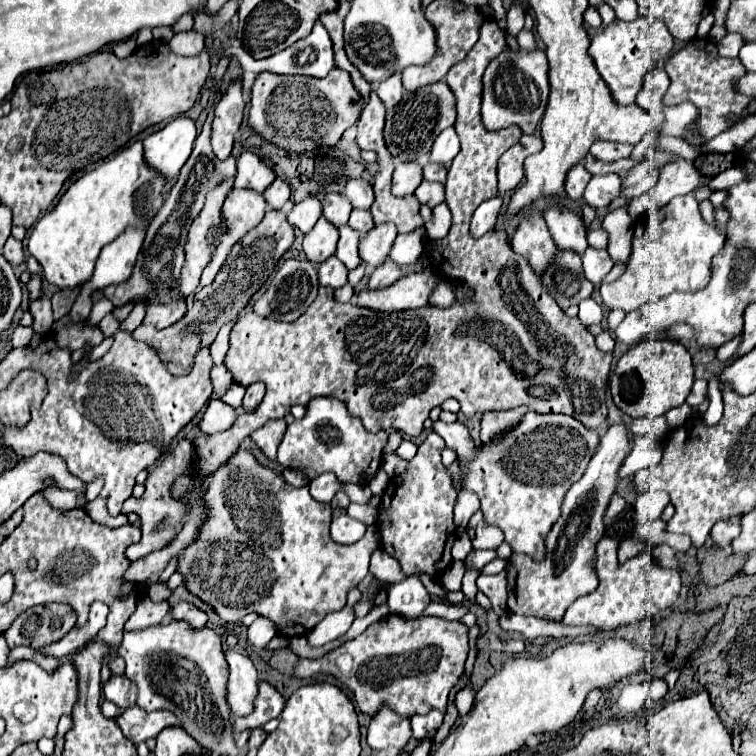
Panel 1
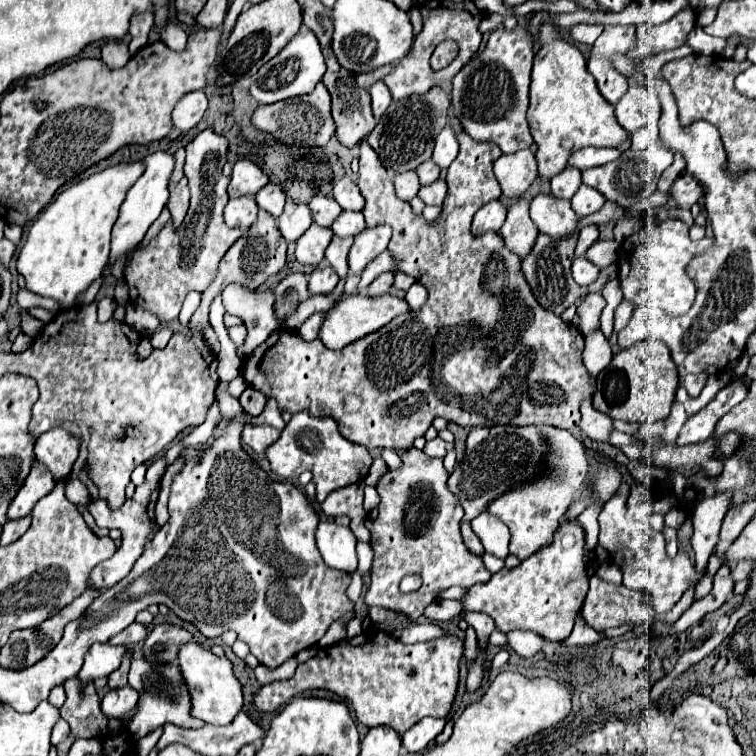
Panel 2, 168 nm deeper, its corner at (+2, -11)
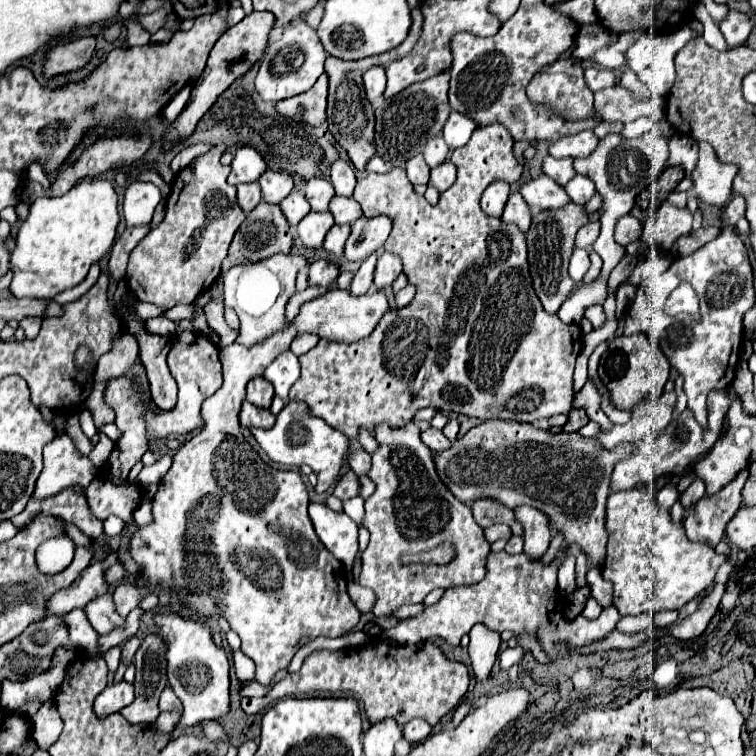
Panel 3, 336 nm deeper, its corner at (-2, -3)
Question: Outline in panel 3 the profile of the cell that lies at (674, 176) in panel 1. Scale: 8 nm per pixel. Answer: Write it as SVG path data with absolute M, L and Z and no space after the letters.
M699 141L699 163L691 179L701 201L717 207L727 205L727 201L731 199L731 185L735 175L735 165L721 163L709 145L705 141Z

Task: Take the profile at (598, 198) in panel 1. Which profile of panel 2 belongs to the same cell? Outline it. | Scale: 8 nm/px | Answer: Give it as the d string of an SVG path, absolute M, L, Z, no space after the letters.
M581 185L579 191L573 195L571 203L573 203L573 211L579 217L585 217L585 215L591 215L591 213L599 211L607 203L607 199L599 191L595 191L587 185Z

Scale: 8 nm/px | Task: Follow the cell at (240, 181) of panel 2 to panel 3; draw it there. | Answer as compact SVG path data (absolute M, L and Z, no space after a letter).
M249 145L239 147L231 161L231 173L229 173L229 185L241 185L251 183L261 177L261 173L267 169L263 157Z

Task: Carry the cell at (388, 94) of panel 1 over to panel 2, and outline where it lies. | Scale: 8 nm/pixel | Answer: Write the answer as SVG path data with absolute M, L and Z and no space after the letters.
M377 81L371 87L371 101L373 101L373 115L375 115L375 119L381 119L381 115L387 111L387 107L393 101L391 91L389 91L389 87L383 81Z

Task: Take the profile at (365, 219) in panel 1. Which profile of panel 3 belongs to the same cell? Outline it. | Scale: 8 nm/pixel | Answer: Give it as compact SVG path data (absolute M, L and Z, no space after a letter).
M335 195L329 203L329 211L335 217L335 223L353 223L355 219L363 217L363 211L359 207L359 203L355 203L355 199L351 197L339 197Z

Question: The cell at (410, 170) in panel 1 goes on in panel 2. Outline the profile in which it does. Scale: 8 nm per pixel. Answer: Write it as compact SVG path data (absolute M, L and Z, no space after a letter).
M407 171L395 177L395 193L401 201L411 201L419 191L419 179L415 171Z

